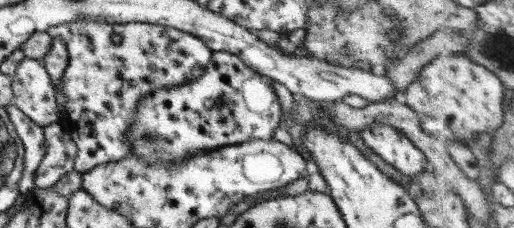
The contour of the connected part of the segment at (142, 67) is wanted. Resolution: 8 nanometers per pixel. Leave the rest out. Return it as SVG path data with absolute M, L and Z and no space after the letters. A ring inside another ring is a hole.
M79 19L78 21L71 21L70 23L61 23L60 25L56 25L56 27L49 27L47 32L51 38L62 40L67 51L67 64L62 72L63 76L59 81L59 91L61 91L61 94L65 97L65 113L63 114L62 123L77 147L76 157L73 161L73 170L80 173L88 171L90 168L100 164L109 164L110 162L121 160L130 154L132 149L125 133L129 130L133 122L133 113L141 97L148 96L149 93L152 93L156 88L169 88L170 86L180 85L200 77L206 65L209 64L212 55L212 51L203 41L200 41L200 39L194 37L192 34L170 26L146 22L106 23L105 21L94 21L93 19ZM114 36L119 39L117 43L113 41Z

